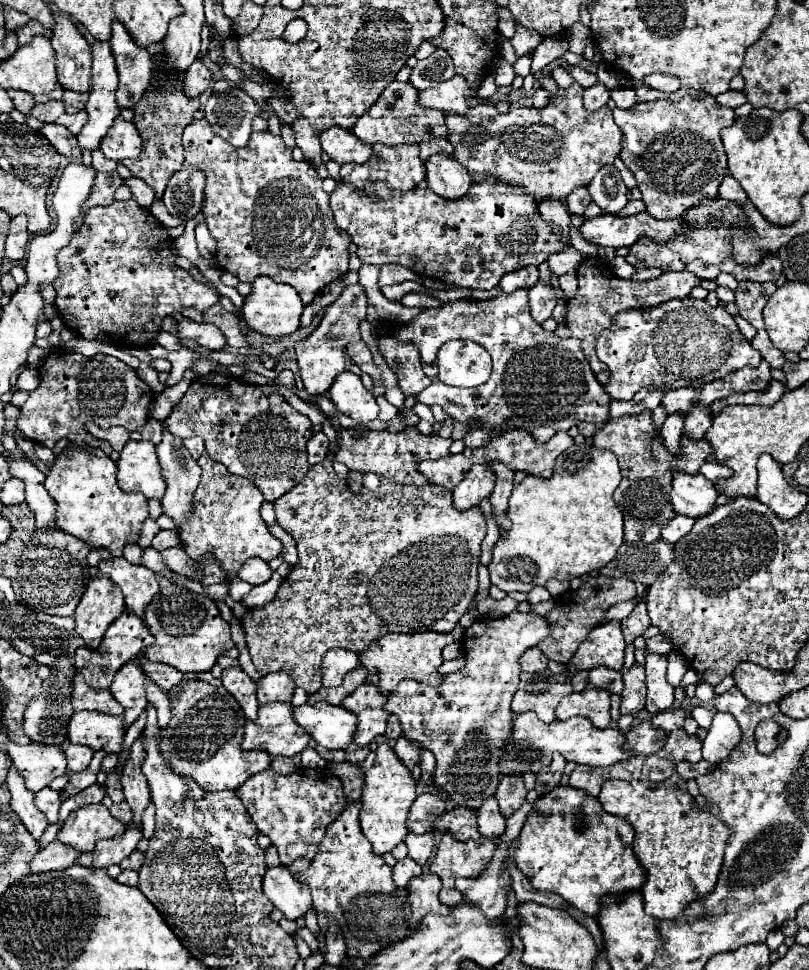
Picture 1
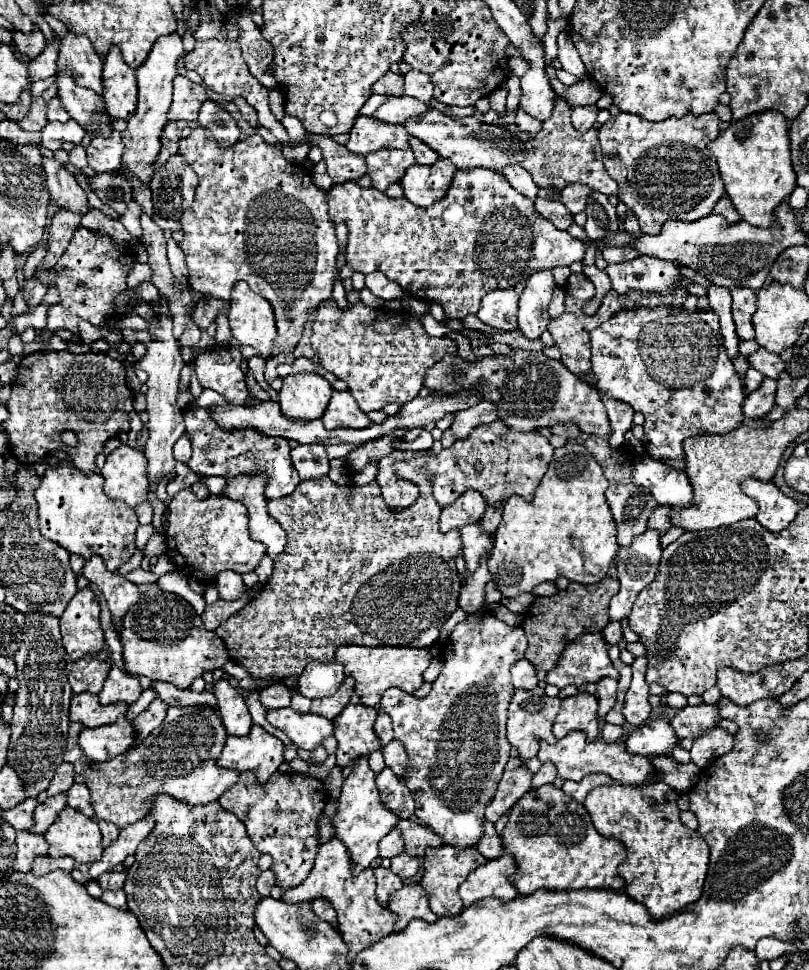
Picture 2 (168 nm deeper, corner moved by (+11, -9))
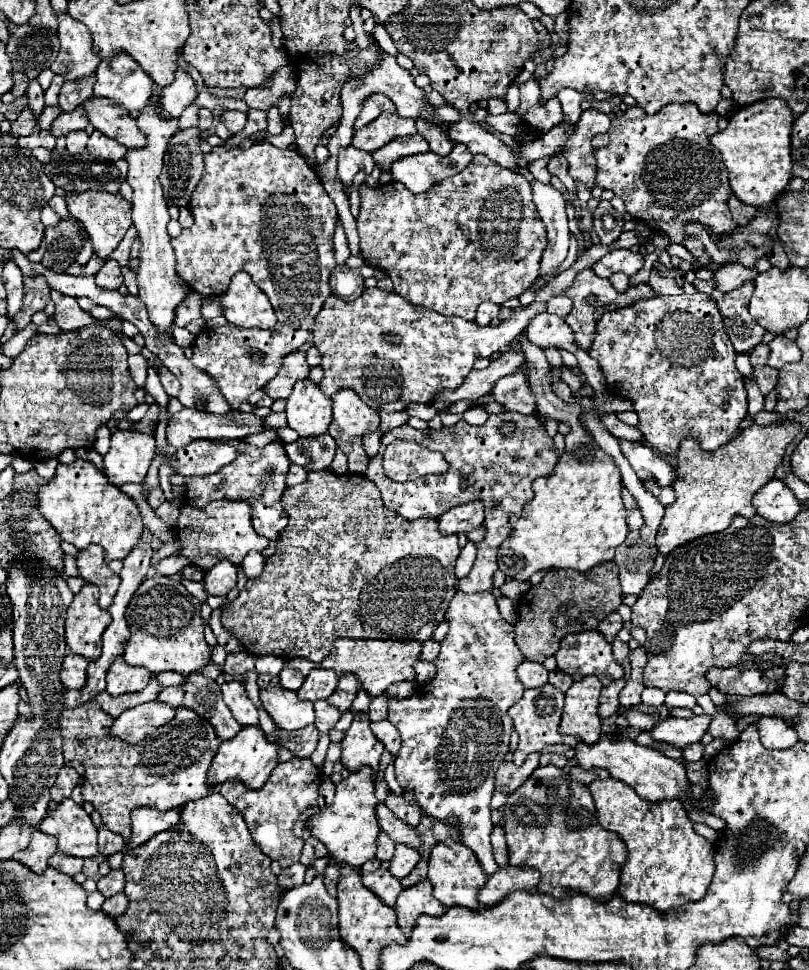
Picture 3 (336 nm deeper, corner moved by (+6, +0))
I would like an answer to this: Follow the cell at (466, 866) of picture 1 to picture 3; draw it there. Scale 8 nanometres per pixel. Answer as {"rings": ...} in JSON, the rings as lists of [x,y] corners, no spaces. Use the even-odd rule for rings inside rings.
{"rings":[[[439,842],[435,844],[435,848],[431,850],[429,856],[429,872],[427,872],[429,880],[433,882],[433,896],[447,908],[459,904],[471,910],[479,908],[477,902],[477,888],[481,888],[481,884],[485,884],[487,874],[483,872],[477,856],[473,854],[473,850],[469,850],[467,846],[463,846],[461,842]]]}

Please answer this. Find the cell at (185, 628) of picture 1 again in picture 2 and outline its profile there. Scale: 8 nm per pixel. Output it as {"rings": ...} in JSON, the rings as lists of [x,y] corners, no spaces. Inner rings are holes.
{"rings":[[[152,587],[140,595],[140,601],[128,609],[122,621],[124,669],[130,675],[148,677],[150,681],[168,681],[180,689],[190,687],[204,671],[220,669],[228,661],[224,641],[204,629],[194,607],[174,593]]]}

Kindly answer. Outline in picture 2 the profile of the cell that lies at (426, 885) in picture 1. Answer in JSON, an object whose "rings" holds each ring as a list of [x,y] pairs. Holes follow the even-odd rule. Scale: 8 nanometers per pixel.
{"rings":[[[418,883],[404,885],[400,891],[392,893],[388,899],[388,909],[396,913],[394,931],[402,931],[412,919],[424,919],[428,923],[438,919],[428,907],[428,893]]]}

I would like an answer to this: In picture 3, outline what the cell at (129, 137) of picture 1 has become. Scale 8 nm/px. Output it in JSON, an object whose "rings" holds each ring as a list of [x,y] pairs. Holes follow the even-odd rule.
{"rings":[[[97,130],[89,136],[87,150],[89,150],[89,154],[93,154],[101,160],[121,160],[127,152],[127,148],[121,146],[117,140],[113,140],[113,138],[97,132]]]}

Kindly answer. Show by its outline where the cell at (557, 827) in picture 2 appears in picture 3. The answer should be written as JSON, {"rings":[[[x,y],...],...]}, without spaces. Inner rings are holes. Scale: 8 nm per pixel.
{"rings":[[[557,766],[537,768],[503,808],[509,864],[537,868],[541,872],[539,892],[543,894],[561,898],[567,890],[579,890],[597,900],[609,900],[619,888],[627,848],[615,832],[601,828],[595,816],[587,786],[571,780]]]}

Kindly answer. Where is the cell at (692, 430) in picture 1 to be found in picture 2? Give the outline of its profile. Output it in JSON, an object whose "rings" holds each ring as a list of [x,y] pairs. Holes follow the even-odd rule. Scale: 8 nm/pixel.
{"rings":[[[640,307],[630,311],[620,311],[608,321],[596,327],[590,335],[592,339],[592,369],[598,377],[598,391],[624,401],[634,407],[634,411],[646,417],[642,443],[652,459],[670,461],[684,455],[682,441],[692,435],[724,435],[734,431],[742,421],[744,389],[734,371],[730,357],[726,355],[720,321],[712,309],[708,311],[684,311],[666,307]]]}

